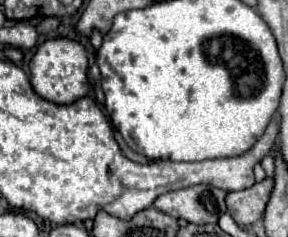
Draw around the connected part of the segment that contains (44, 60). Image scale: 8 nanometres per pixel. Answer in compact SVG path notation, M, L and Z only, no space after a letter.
M53 38L45 40L35 56L31 58L31 86L33 90L55 104L73 104L75 100L87 96L89 80L87 80L87 52L85 48L69 38Z

